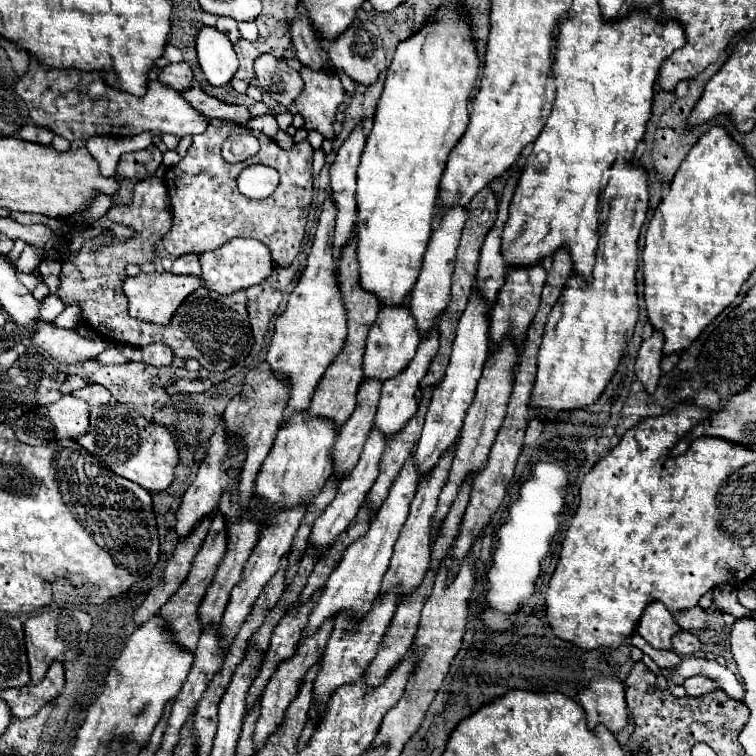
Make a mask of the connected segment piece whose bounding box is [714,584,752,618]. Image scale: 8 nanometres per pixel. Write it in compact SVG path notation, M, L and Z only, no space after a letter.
M730 584L728 586L718 586L714 590L714 606L721 612L729 613L735 618L740 616L752 616L750 610L746 610L740 602L738 602L738 590L732 588Z

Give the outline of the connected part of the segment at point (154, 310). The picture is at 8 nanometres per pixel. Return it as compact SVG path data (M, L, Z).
M152 272L152 274L138 274L138 276L128 276L124 280L124 294L128 296L128 312L134 318L156 322L156 324L166 324L168 318L172 318L174 310L182 304L182 300L198 290L202 280L192 274L172 274L172 272Z

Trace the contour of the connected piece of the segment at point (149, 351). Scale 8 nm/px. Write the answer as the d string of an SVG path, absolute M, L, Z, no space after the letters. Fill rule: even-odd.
M146 344L140 348L142 352L142 360L146 364L152 364L152 366L168 366L172 364L172 350L166 346L166 344Z

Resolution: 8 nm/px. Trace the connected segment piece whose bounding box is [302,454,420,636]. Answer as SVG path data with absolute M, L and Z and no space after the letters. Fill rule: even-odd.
M410 454L410 458L406 460L400 476L392 484L388 498L382 502L380 510L376 512L376 516L374 516L374 520L370 524L370 530L362 538L358 538L356 542L352 542L346 548L340 564L330 574L328 584L326 584L322 596L320 596L320 602L312 610L308 626L304 628L302 636L312 634L326 618L336 616L340 612L350 612L354 618L360 618L360 616L364 616L368 612L374 596L378 596L378 592L380 592L382 576L384 576L384 572L386 572L386 568L390 564L390 558L392 558L392 546L394 546L394 542L396 542L396 538L400 534L400 528L404 526L404 520L408 516L408 508L410 508L412 496L416 494L418 482L420 482L420 472L416 468L414 454Z

